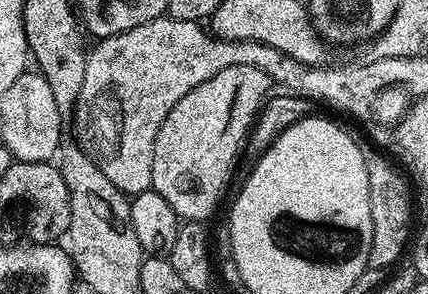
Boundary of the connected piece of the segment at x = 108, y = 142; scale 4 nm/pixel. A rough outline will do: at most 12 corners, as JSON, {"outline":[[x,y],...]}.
{"outline":[[170,17],[98,40],[74,142],[128,197],[151,190],[169,109],[253,65],[363,121],[367,71],[311,66]]}

